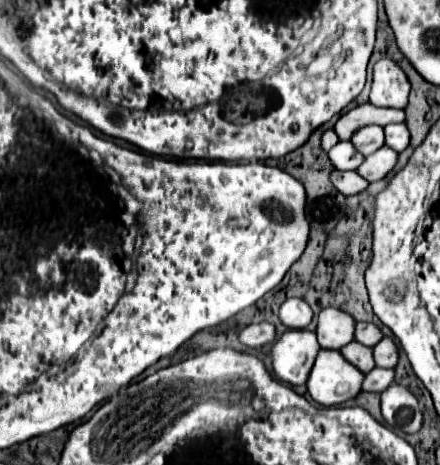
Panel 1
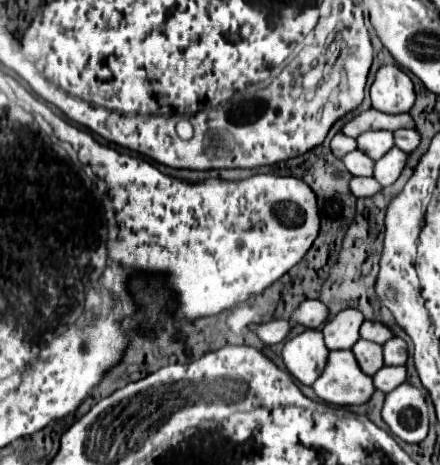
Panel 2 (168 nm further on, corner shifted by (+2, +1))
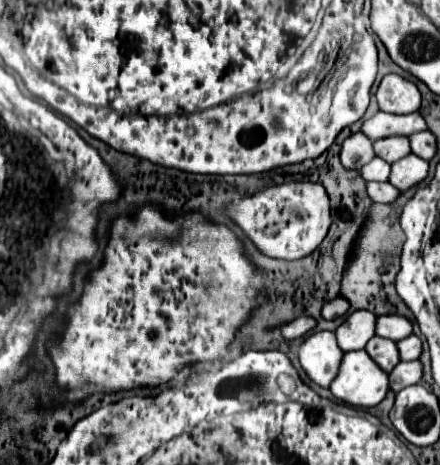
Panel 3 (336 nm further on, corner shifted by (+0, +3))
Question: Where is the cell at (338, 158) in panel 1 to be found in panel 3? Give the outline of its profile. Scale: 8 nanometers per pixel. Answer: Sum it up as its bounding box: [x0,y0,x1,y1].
[360,157,390,181]

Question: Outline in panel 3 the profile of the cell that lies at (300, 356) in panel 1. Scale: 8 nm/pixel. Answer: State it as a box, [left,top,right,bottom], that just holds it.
[298,331,342,387]

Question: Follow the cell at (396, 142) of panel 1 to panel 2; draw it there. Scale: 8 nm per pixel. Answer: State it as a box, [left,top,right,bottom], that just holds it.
[394,129,420,153]

